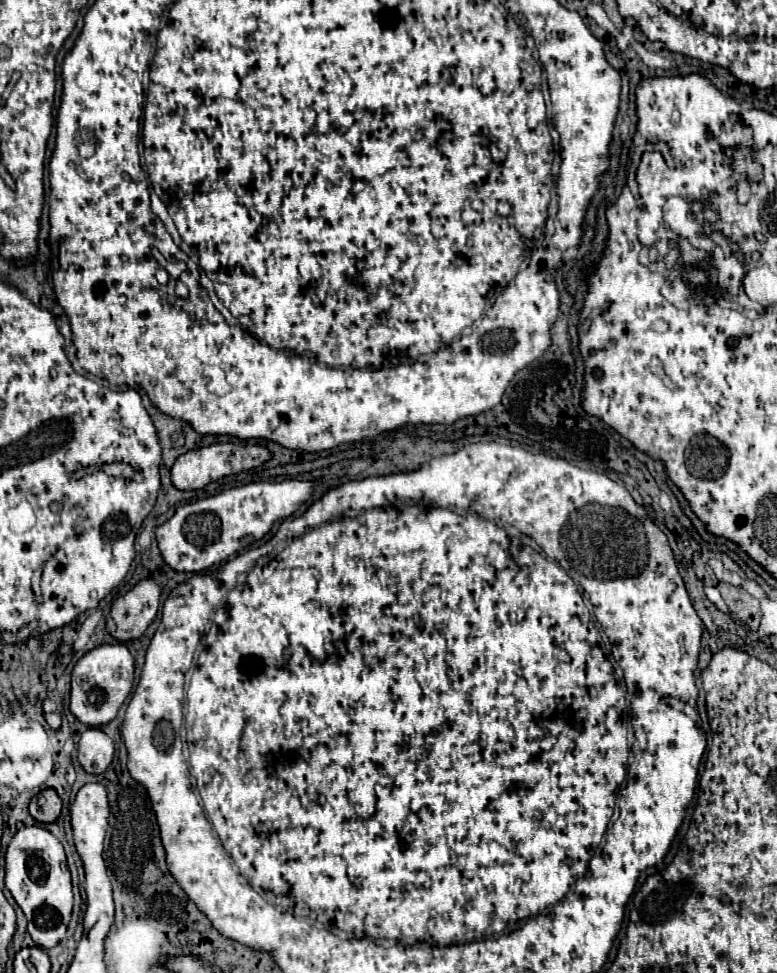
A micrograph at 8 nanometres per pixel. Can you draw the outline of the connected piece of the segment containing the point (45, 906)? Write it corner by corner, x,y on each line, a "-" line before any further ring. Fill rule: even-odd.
38,824
16,832
6,850
6,888
24,912
32,940
42,948
56,946
64,938
70,922
72,882
64,860
60,840

